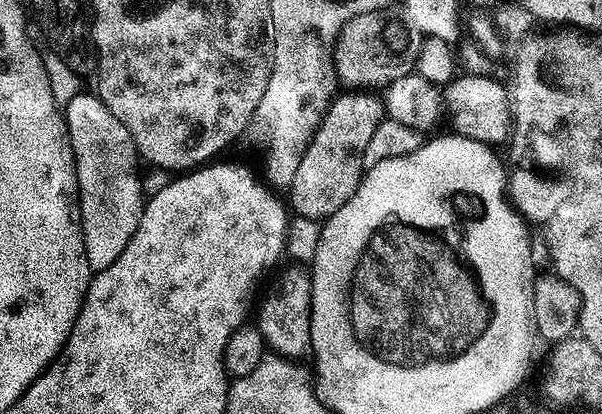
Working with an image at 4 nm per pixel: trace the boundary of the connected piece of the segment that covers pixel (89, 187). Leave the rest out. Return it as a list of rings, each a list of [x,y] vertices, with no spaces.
[[[97,94],[74,96],[68,105],[65,104],[64,114],[75,157],[80,233],[87,265],[93,274],[98,274],[122,255],[141,222],[146,196],[142,192],[142,177],[138,171],[140,156],[130,131],[111,114]]]

